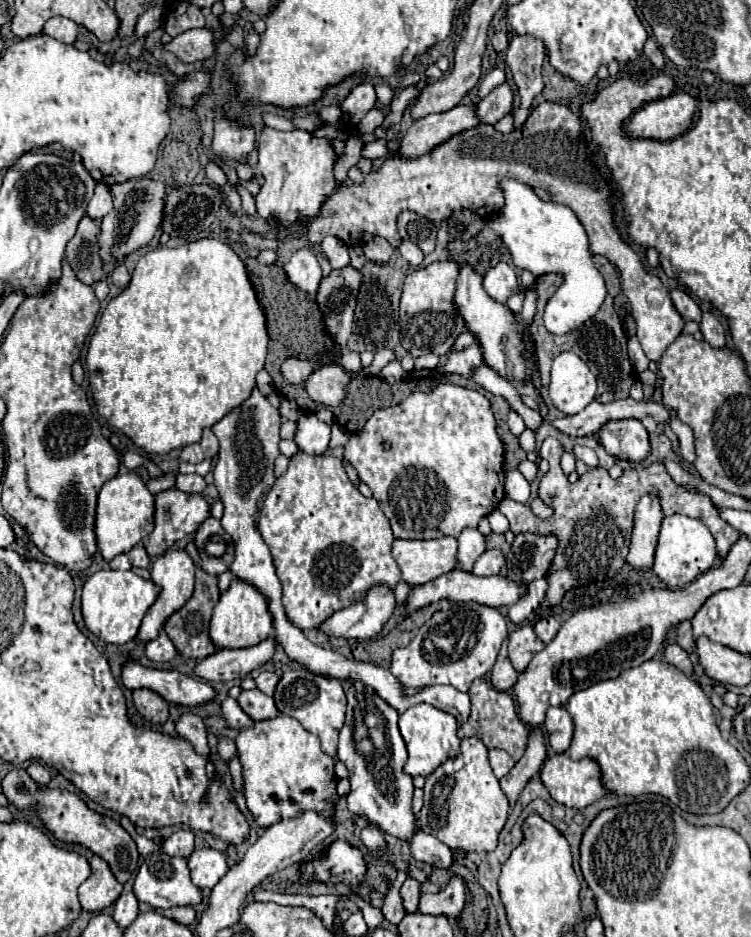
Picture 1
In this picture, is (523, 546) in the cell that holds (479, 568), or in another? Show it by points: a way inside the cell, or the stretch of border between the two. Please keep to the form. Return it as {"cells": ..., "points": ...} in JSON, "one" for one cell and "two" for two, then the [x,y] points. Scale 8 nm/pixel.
{"cells":"two","points":[[505,556],[506,564],[508,565],[508,568],[506,568],[506,572]]}

